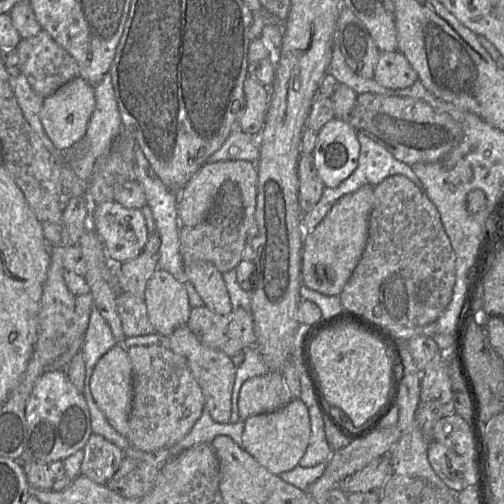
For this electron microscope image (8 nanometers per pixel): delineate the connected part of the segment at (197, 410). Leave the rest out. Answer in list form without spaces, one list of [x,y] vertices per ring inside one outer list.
[[[165,342],[132,346],[127,349],[132,366],[133,399],[128,441],[134,448],[154,452],[169,448],[184,438],[204,408],[202,390],[187,360],[168,348]]]

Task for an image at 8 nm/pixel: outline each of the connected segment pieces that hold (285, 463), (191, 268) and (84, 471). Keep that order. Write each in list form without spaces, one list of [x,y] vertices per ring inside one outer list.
[[[293,398],[280,409],[252,415],[244,421],[242,448],[264,468],[275,475],[280,475],[299,464],[311,436],[308,408],[300,398]]]
[[[183,262],[186,278],[193,284],[204,302],[204,306],[211,311],[227,315],[232,311],[230,296],[223,274],[209,262]]]
[[[92,434],[85,447],[80,475],[97,484],[106,485],[119,469],[124,451],[104,437]]]

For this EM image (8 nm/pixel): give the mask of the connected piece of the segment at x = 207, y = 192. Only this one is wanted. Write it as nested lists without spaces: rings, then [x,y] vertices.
[[[227,160],[206,163],[178,195],[178,220],[180,225],[189,227],[194,227],[204,221],[213,206],[221,186],[228,181],[235,183],[239,188],[247,243],[251,243],[251,240],[255,237],[256,227],[255,209],[257,205],[258,184],[258,169],[256,163],[246,160]]]

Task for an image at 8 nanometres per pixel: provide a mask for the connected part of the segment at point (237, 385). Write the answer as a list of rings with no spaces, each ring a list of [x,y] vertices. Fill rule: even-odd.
[[[249,346],[243,350],[244,360],[236,367],[235,380],[231,398],[230,422],[236,423],[240,420],[238,398],[243,383],[254,376],[266,374],[269,368],[256,346]]]

